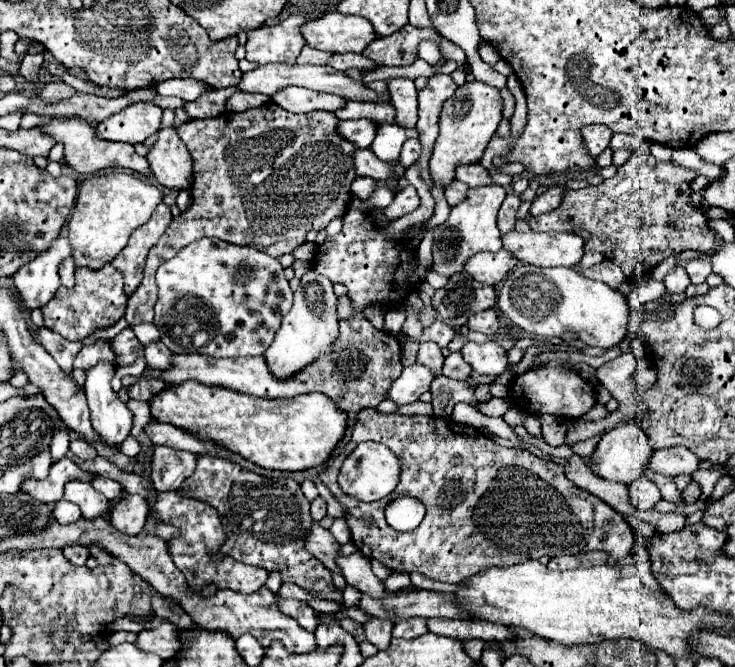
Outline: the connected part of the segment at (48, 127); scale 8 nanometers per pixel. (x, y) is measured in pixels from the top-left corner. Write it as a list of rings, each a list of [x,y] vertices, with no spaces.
[[[52,118],[48,124],[38,126],[38,130],[42,134],[48,134],[50,138],[54,138],[56,142],[62,142],[64,144],[64,160],[66,160],[66,164],[72,166],[80,174],[94,174],[98,170],[116,168],[116,166],[130,168],[130,170],[140,172],[140,174],[150,174],[148,160],[142,158],[142,156],[138,156],[132,144],[112,142],[112,140],[98,138],[96,136],[96,128],[92,124],[88,124],[86,120],[80,120],[80,118],[68,118],[68,120]]]

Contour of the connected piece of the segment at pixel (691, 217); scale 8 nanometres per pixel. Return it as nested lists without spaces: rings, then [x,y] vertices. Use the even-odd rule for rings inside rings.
[[[636,154],[618,168],[614,178],[598,186],[582,190],[564,188],[558,212],[540,214],[536,220],[530,220],[530,228],[572,232],[578,226],[588,230],[592,238],[586,242],[586,252],[602,252],[624,270],[630,282],[640,284],[668,256],[696,248],[710,250],[714,246],[706,216],[688,204],[688,182],[694,176],[692,170],[672,162],[658,162],[652,154]]]

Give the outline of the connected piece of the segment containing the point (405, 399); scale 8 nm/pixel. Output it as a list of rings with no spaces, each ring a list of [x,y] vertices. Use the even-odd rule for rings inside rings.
[[[418,362],[412,366],[406,366],[402,370],[400,378],[392,384],[388,398],[394,400],[398,406],[410,404],[410,402],[418,400],[422,392],[430,390],[432,380],[434,380],[434,372],[428,366],[418,364]]]

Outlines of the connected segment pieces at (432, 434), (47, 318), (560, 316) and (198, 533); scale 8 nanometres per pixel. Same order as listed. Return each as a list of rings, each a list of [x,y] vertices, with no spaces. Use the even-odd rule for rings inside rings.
[[[364,410],[358,414],[352,440],[340,452],[340,456],[328,464],[324,472],[320,472],[320,480],[328,486],[328,490],[346,506],[346,522],[352,532],[352,540],[356,548],[368,556],[380,560],[394,572],[420,572],[426,578],[456,584],[464,580],[464,576],[478,572],[486,566],[512,566],[530,558],[540,556],[562,556],[562,554],[582,554],[590,550],[604,550],[614,560],[620,556],[632,554],[634,532],[630,524],[626,524],[624,516],[610,508],[606,502],[596,498],[594,494],[578,488],[564,476],[564,468],[558,464],[544,462],[520,448],[504,448],[484,436],[478,428],[460,426],[450,418],[442,416],[400,416],[400,414],[382,414],[378,410]],[[364,440],[382,442],[392,452],[400,454],[404,460],[400,484],[396,486],[396,496],[408,494],[416,496],[426,506],[426,516],[422,524],[412,532],[396,532],[386,524],[384,508],[392,502],[392,494],[378,502],[362,502],[354,496],[348,496],[338,486],[338,468],[346,460],[348,452],[354,450],[356,444]]]
[[[106,264],[100,270],[76,268],[76,286],[74,288],[60,286],[54,298],[40,310],[46,328],[58,332],[66,340],[84,340],[92,332],[108,328],[114,322],[118,322],[126,312],[126,302],[128,296],[124,292],[124,276],[112,264]]]
[[[518,262],[506,280],[502,280],[498,308],[516,326],[538,338],[552,338],[570,332],[588,346],[598,348],[612,348],[622,342],[628,332],[630,316],[628,300],[604,282],[590,280],[574,268],[540,268],[524,262]]]
[[[164,492],[164,494],[158,494],[152,516],[158,518],[160,522],[172,524],[180,530],[180,536],[170,538],[166,544],[168,544],[168,552],[170,552],[176,568],[186,576],[188,588],[192,592],[200,592],[208,584],[216,584],[218,588],[236,588],[238,592],[254,592],[256,588],[266,584],[264,568],[236,562],[230,556],[222,556],[222,558],[218,556],[220,548],[222,548],[220,544],[224,544],[228,536],[222,528],[218,512],[212,506],[208,506],[206,502],[200,502],[200,500],[194,500],[188,496],[180,496],[178,492]]]

